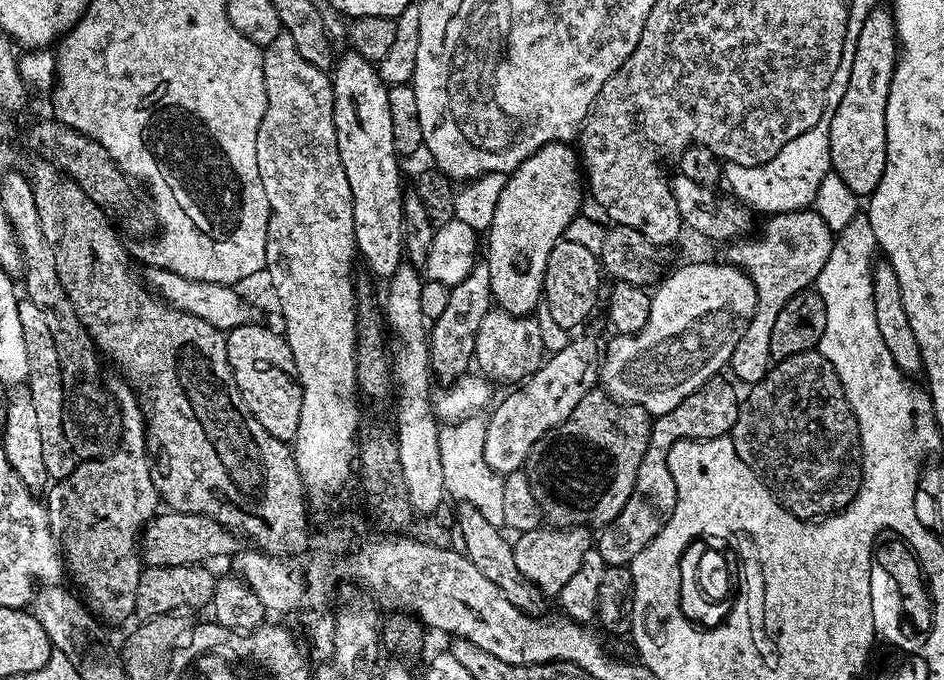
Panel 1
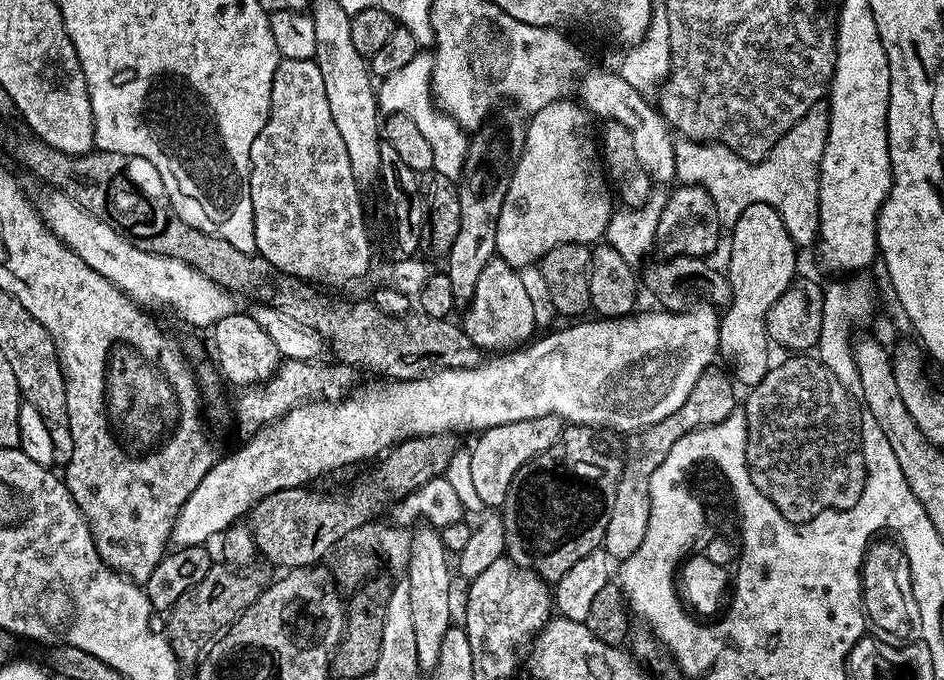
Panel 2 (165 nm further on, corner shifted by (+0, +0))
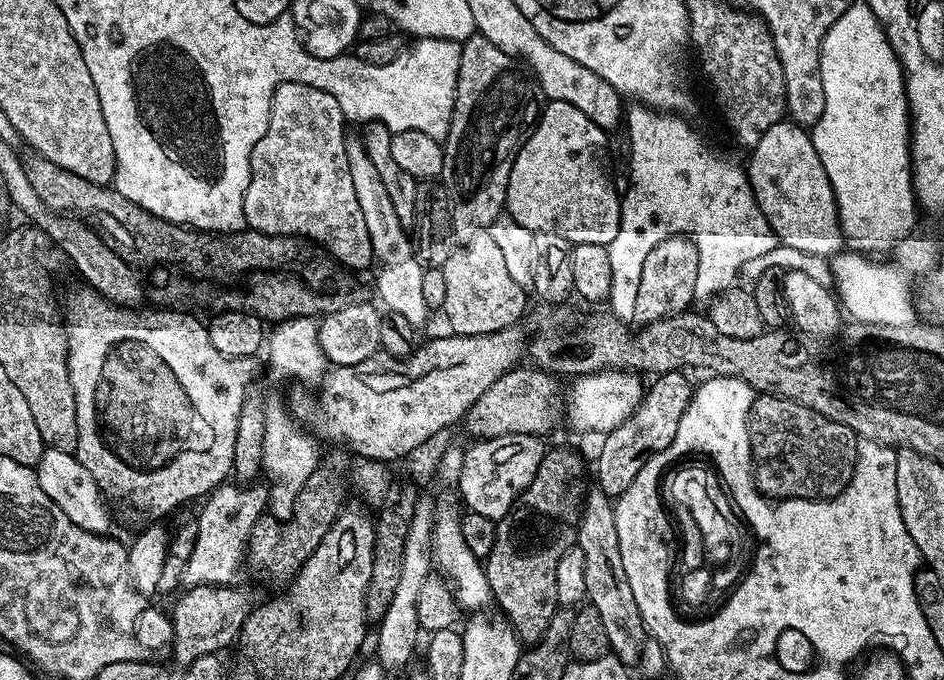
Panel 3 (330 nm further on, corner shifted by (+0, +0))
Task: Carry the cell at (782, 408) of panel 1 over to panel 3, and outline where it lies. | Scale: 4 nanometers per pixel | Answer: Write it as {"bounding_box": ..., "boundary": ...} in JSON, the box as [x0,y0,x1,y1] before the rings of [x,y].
{"bounding_box":[748,395,858,502],"boundary":[[[757,395],[755,402],[752,404],[752,412],[748,416],[748,437],[750,438],[750,446],[752,447],[752,478],[757,493],[761,497],[773,496],[773,501],[776,502],[782,500],[828,500],[831,496],[836,496],[851,482],[852,475],[856,469],[856,445],[858,437],[854,430],[850,430],[850,426],[846,426],[842,422],[834,422],[830,418],[818,414],[813,408],[807,408],[798,402],[787,400],[781,396]]]}

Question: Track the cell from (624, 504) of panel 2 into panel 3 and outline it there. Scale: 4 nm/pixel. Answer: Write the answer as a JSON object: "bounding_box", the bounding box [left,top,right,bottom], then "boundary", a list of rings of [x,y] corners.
{"bounding_box":[596,371,694,498],"boundary":[[[683,371],[661,372],[655,377],[653,384],[647,385],[640,405],[614,431],[603,437],[604,445],[596,456],[596,481],[598,487],[609,498],[618,498],[638,478],[638,470],[646,466],[654,454],[666,450],[670,442],[674,442],[674,434],[678,434],[678,422],[682,422],[682,414],[686,414],[686,406],[690,406],[694,395],[694,384],[684,377]]]}

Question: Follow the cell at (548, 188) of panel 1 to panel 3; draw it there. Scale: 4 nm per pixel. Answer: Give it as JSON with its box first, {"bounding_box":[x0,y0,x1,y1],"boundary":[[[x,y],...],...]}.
{"bounding_box":[507,101,621,244],"boundary":[[[547,101],[543,105],[540,119],[536,121],[528,133],[520,153],[514,158],[514,166],[510,170],[507,215],[514,218],[522,226],[526,226],[535,234],[537,232],[553,232],[562,234],[569,244],[603,244],[614,242],[620,225],[621,193],[616,193],[610,177],[604,173],[604,132],[605,129],[594,123],[578,106],[570,106],[570,102]]]}

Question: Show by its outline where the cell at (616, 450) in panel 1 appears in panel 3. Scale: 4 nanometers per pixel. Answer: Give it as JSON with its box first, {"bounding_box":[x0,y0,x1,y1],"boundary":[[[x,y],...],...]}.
{"bounding_box":[483,448,580,646],"boundary":[[[560,448],[557,452],[545,451],[544,460],[538,466],[533,481],[530,482],[501,520],[495,521],[496,537],[493,549],[483,561],[484,573],[492,591],[492,600],[497,604],[509,624],[516,631],[521,645],[533,646],[542,639],[546,626],[558,607],[558,589],[554,586],[554,573],[558,562],[574,544],[574,528],[568,525],[572,516],[572,488],[580,482],[580,460],[572,452]]]}

